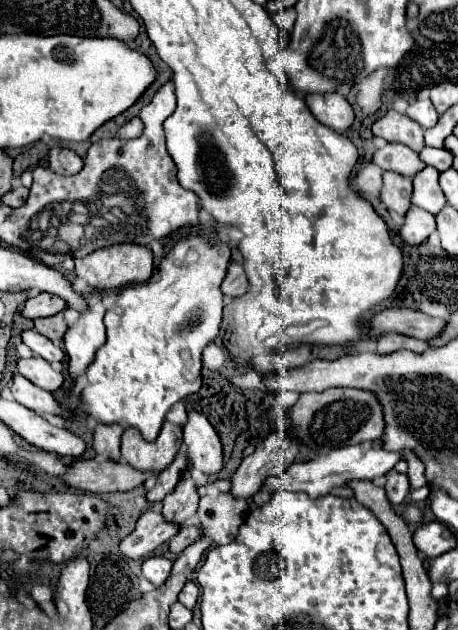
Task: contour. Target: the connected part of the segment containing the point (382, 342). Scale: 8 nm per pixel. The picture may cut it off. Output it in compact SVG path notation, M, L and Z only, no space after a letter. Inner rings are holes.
M384 335L376 341L376 353L378 355L388 355L400 349L408 349L414 353L422 353L428 349L426 341L416 341L412 337L404 337L404 335Z

